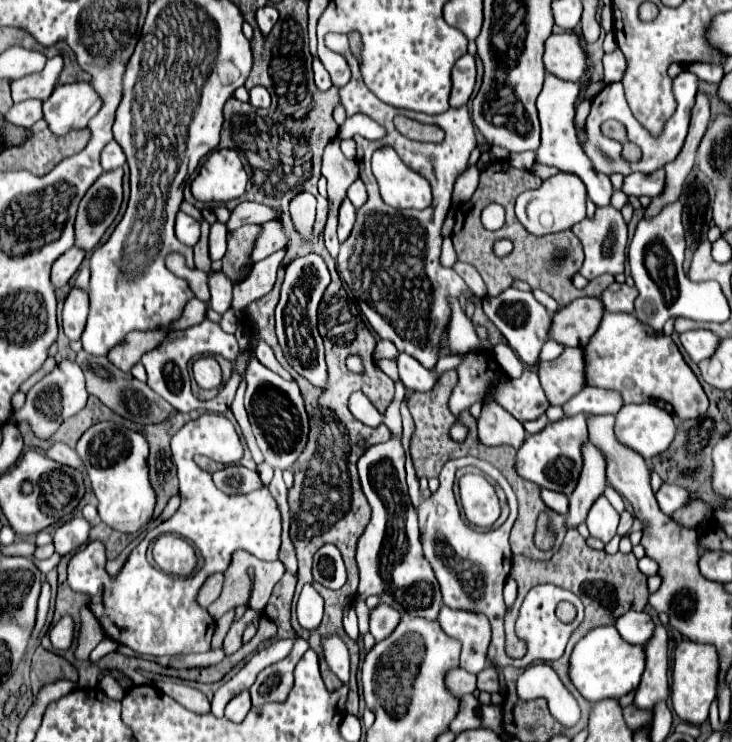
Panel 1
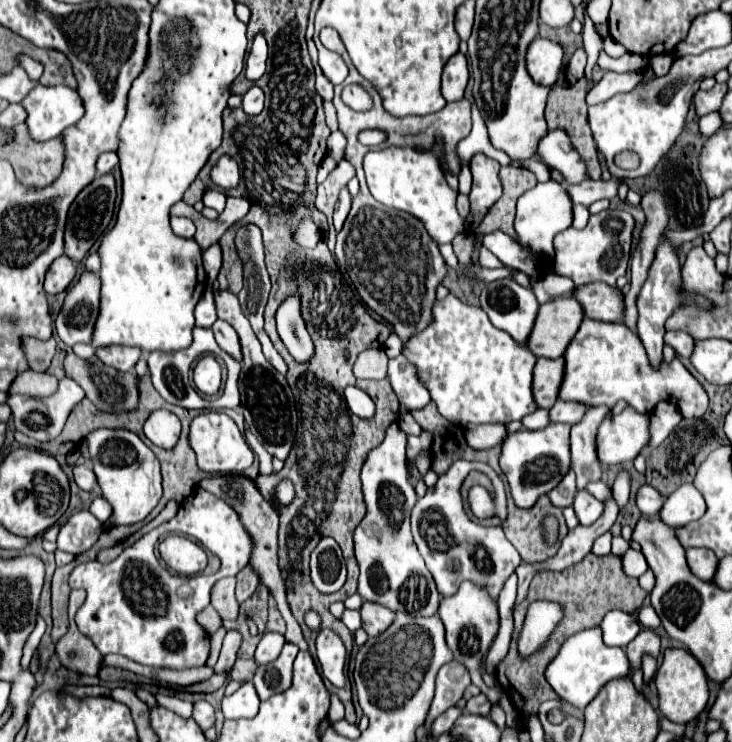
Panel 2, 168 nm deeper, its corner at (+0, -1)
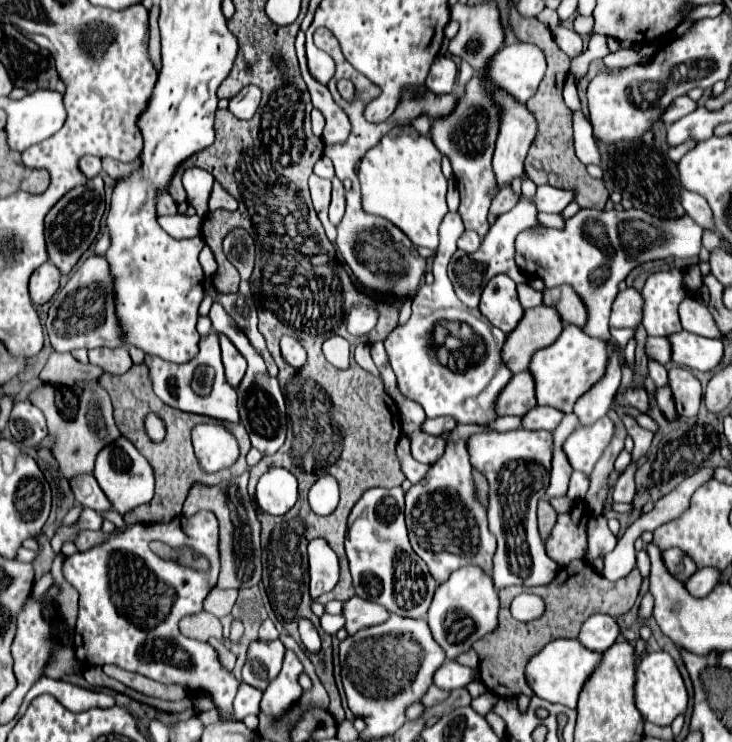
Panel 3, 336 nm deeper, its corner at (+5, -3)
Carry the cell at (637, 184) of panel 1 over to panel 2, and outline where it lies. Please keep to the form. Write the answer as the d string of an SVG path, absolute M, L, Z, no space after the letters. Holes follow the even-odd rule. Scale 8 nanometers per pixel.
M584 180L584 184L576 184L576 186L566 186L568 196L572 196L572 204L584 204L590 206L592 202L600 200L600 198L614 198L618 188L614 180Z

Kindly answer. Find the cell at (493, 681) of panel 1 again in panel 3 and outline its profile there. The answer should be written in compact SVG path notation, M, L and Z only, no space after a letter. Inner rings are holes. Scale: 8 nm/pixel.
M431 686L431 688L427 690L427 694L423 696L421 704L427 706L427 708L431 708L431 706L437 706L437 702L443 702L443 700L447 700L447 698L449 698L449 692L437 690L437 686Z

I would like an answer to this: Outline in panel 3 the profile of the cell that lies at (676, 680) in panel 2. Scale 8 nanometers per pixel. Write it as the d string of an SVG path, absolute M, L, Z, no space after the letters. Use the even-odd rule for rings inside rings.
M651 652L641 658L637 664L637 682L635 682L635 702L639 712L647 722L669 726L679 714L685 714L689 706L689 694L685 688L685 682L681 678L681 672L675 664L675 660L667 652Z

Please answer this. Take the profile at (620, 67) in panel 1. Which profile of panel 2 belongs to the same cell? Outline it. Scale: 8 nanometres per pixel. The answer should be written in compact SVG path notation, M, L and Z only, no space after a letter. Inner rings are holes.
M606 38L606 40L604 40L604 52L606 52L608 56L612 56L612 58L618 58L618 56L626 54L626 48L624 48L622 44L614 42L612 38Z

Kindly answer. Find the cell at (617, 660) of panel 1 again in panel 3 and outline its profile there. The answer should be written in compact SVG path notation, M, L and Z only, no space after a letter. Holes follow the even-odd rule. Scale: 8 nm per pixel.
M559 638L551 644L547 644L531 662L527 664L527 684L533 688L533 692L555 704L563 704L571 710L577 708L579 692L585 686L585 682L591 678L595 668L601 664L601 654L587 650L583 644L579 644L575 638Z

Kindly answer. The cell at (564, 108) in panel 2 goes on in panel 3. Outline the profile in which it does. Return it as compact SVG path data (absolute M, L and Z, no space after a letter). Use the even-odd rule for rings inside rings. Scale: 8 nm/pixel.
M511 10L511 26L513 26L513 30L521 42L537 44L547 56L547 74L539 86L539 92L535 98L527 100L527 108L535 114L537 124L539 124L539 134L537 134L537 138L535 138L535 142L533 142L533 146L525 158L527 176L531 180L535 180L537 186L541 186L541 184L551 184L551 186L559 186L559 188L567 186L569 190L577 192L577 202L581 204L581 208L603 210L605 202L609 198L609 192L601 180L595 180L587 174L585 164L575 156L573 130L571 130L571 110L567 108L563 94L561 94L563 84L565 84L565 76L569 72L571 58L557 46L551 30L543 22L537 22L537 20L525 22L523 18L519 18L519 14L515 10ZM553 180L557 180L557 184L553 184Z

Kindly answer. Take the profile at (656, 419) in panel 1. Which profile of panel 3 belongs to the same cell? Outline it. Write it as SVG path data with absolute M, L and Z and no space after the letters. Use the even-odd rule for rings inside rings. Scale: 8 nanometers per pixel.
M609 416L599 418L595 424L577 428L567 442L563 444L563 450L573 466L573 470L581 470L585 474L591 474L593 466L605 452L605 448L611 444L615 436L615 422Z

